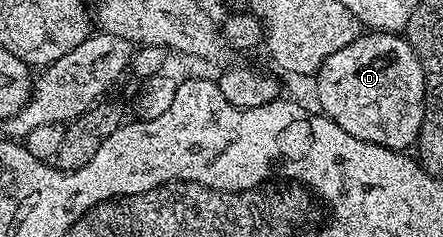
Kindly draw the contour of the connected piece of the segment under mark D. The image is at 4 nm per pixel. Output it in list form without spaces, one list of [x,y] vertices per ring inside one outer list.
[[[376,31],[362,32],[361,36],[347,43],[347,47],[335,51],[335,55],[327,55],[325,62],[317,68],[315,80],[320,112],[339,123],[347,135],[355,135],[355,139],[363,139],[388,149],[405,151],[416,146],[425,114],[425,72],[404,36]]]

